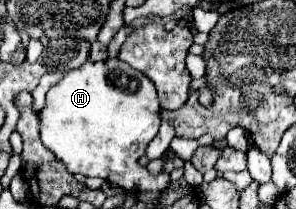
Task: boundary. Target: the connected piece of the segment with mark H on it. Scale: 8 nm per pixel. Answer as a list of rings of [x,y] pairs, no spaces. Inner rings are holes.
[[[107,58],[101,62],[85,62],[83,66],[69,70],[61,82],[57,82],[47,92],[47,106],[41,110],[41,140],[43,144],[67,166],[71,174],[99,176],[109,180],[115,186],[121,186],[129,192],[165,192],[169,186],[169,174],[161,172],[158,175],[149,174],[145,166],[139,166],[139,158],[145,154],[147,144],[159,132],[159,98],[155,84],[129,68],[119,58]],[[137,80],[137,88],[129,90],[129,82]]]

